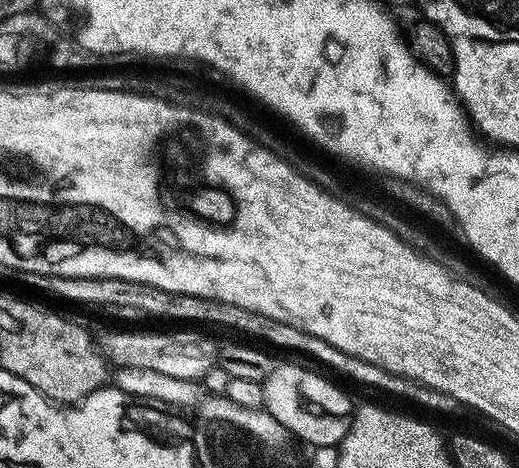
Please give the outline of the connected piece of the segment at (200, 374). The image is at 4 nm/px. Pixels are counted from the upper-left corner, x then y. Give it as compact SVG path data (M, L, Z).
M109 330L97 334L97 349L105 356L106 361L121 370L131 367L143 368L145 371L161 372L176 379L202 381L221 358L216 344L197 332L123 332Z

